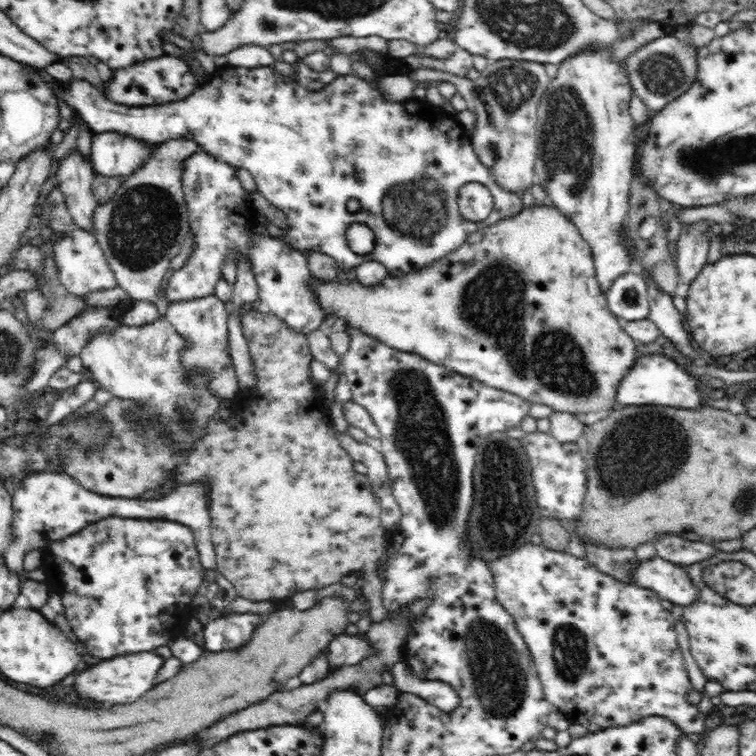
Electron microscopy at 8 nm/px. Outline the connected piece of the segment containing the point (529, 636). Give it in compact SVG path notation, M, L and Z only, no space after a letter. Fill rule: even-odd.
M526 544L518 550L514 550L513 554L491 561L488 563L488 568L495 580L495 599L514 617L516 628L528 645L538 671L545 699L552 705L553 709L562 712L570 724L581 724L587 728L588 732L595 733L612 727L628 726L630 723L638 722L641 718L661 716L673 721L685 734L698 734L705 729L704 720L707 715L702 714L699 707L692 705L687 699L688 692L693 690L693 687L678 645L678 638L676 637L678 634L674 627L675 619L670 611L662 607L662 599L656 595L656 592L616 580L613 576L597 570L597 567L585 558L580 559L567 552L549 550L543 544Z

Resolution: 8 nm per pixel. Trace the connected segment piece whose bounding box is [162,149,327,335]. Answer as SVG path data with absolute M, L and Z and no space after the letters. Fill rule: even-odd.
M200 149L183 160L182 191L184 191L187 213L189 218L189 232L193 236L194 245L192 254L187 262L178 270L175 270L169 281L165 284L162 296L166 298L167 304L174 301L192 300L203 296L214 295L216 283L222 277L222 264L228 258L228 250L233 250L235 256L240 260L246 256L250 260L252 272L258 285L259 302L263 311L277 316L290 329L302 334L310 334L320 328L320 325L327 318L322 305L318 303L314 295L314 280L311 275L307 257L302 252L286 243L284 239L270 235L256 233L258 226L258 209L254 208L248 193L238 176L236 167L226 164L222 159L214 157Z

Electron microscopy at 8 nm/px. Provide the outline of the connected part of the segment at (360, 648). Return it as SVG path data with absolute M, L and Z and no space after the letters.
M345 632L332 638L327 646L328 665L336 670L342 666L352 666L374 656L373 646L364 634L348 635Z

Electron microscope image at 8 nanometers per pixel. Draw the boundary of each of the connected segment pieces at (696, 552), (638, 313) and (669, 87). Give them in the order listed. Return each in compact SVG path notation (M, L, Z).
M662 536L658 542L654 542L657 554L667 562L680 566L690 566L705 559L712 559L718 552L718 548L710 544L709 540L684 540L680 536Z
M638 271L621 274L612 283L605 297L610 312L618 319L636 321L649 316L648 287Z
M662 35L640 47L624 60L624 69L630 79L633 91L642 99L643 104L652 112L660 112L675 98L686 92L696 82L698 61L697 48L691 43L686 45L672 35Z

